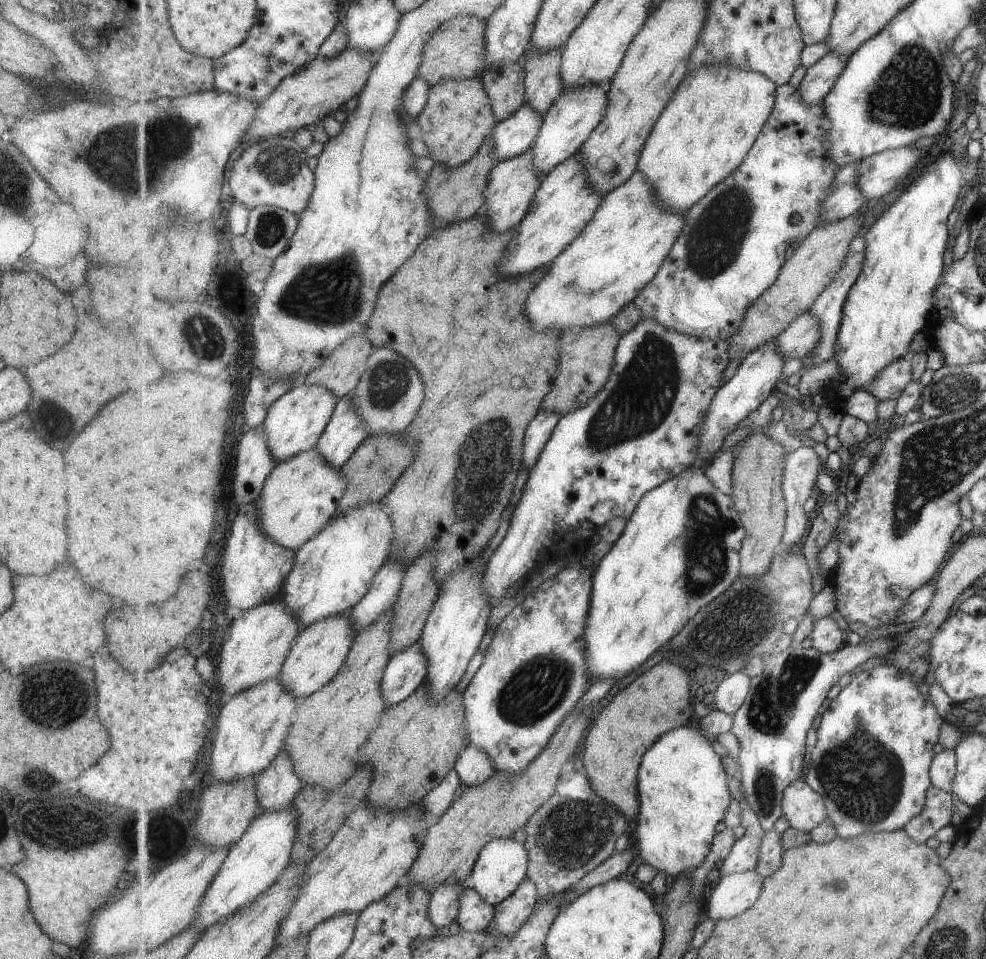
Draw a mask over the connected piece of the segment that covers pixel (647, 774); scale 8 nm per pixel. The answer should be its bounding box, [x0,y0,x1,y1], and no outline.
[637,725,731,882]

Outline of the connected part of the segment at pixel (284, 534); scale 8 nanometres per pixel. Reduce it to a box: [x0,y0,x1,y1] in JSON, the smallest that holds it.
[255,446,348,552]

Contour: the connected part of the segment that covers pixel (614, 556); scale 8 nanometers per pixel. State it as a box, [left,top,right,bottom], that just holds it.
[585,465,748,682]

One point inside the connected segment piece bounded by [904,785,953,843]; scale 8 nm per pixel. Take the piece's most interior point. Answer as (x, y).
(936, 814)

